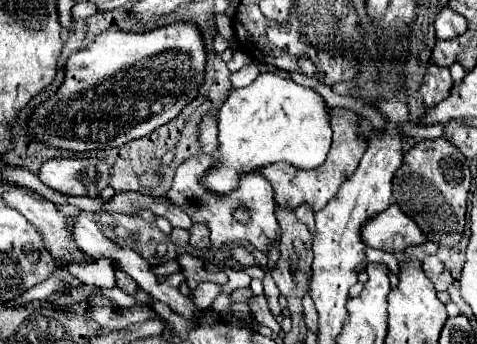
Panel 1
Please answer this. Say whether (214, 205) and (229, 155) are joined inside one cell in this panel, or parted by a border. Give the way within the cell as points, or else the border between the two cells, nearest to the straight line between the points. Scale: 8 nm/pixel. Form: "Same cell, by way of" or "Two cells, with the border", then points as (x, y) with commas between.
Two cells, with the border (201, 184), (207, 190), (207, 193), (212, 193), (213, 195), (224, 197), (236, 193), (237, 189), (240, 187), (240, 180), (243, 179), (243, 177)

